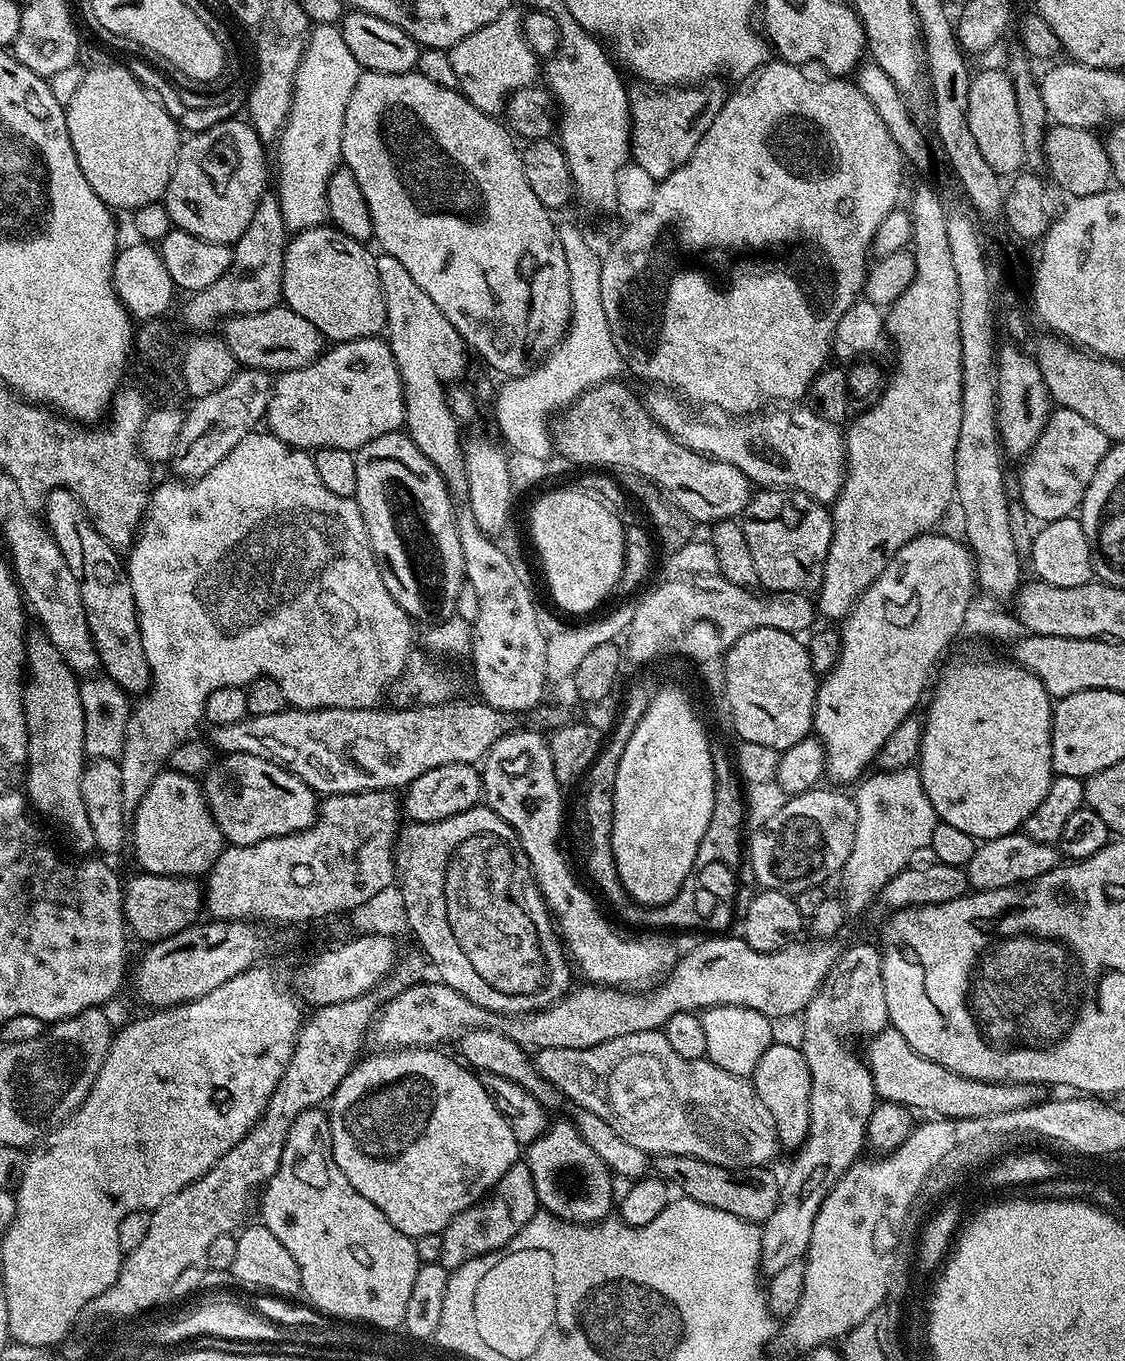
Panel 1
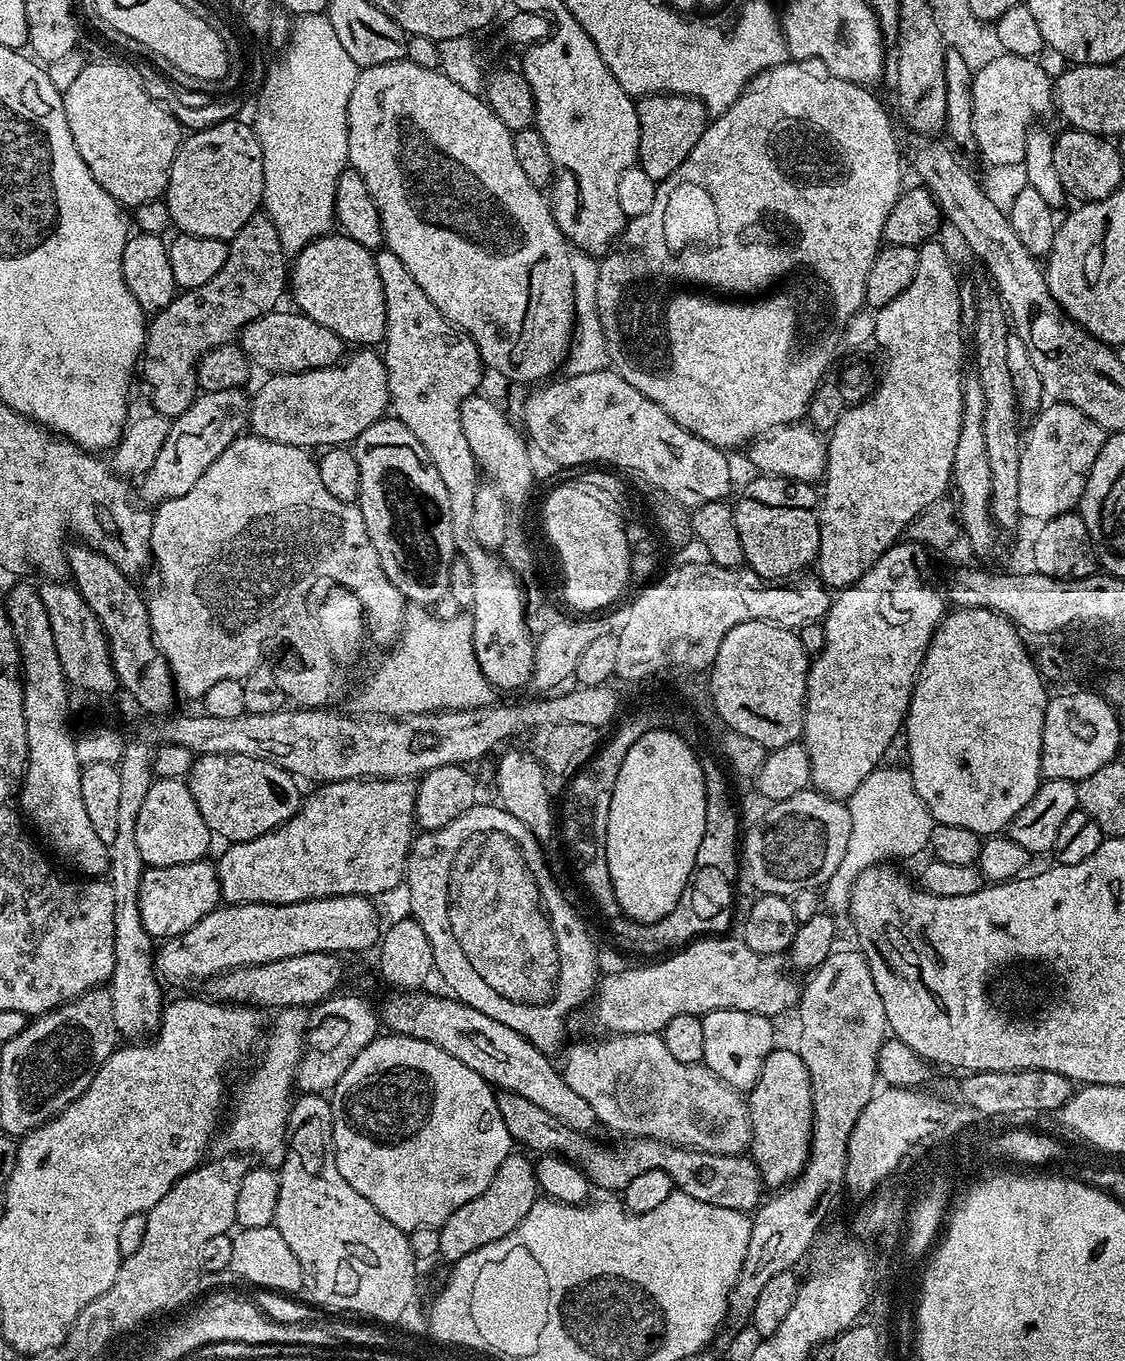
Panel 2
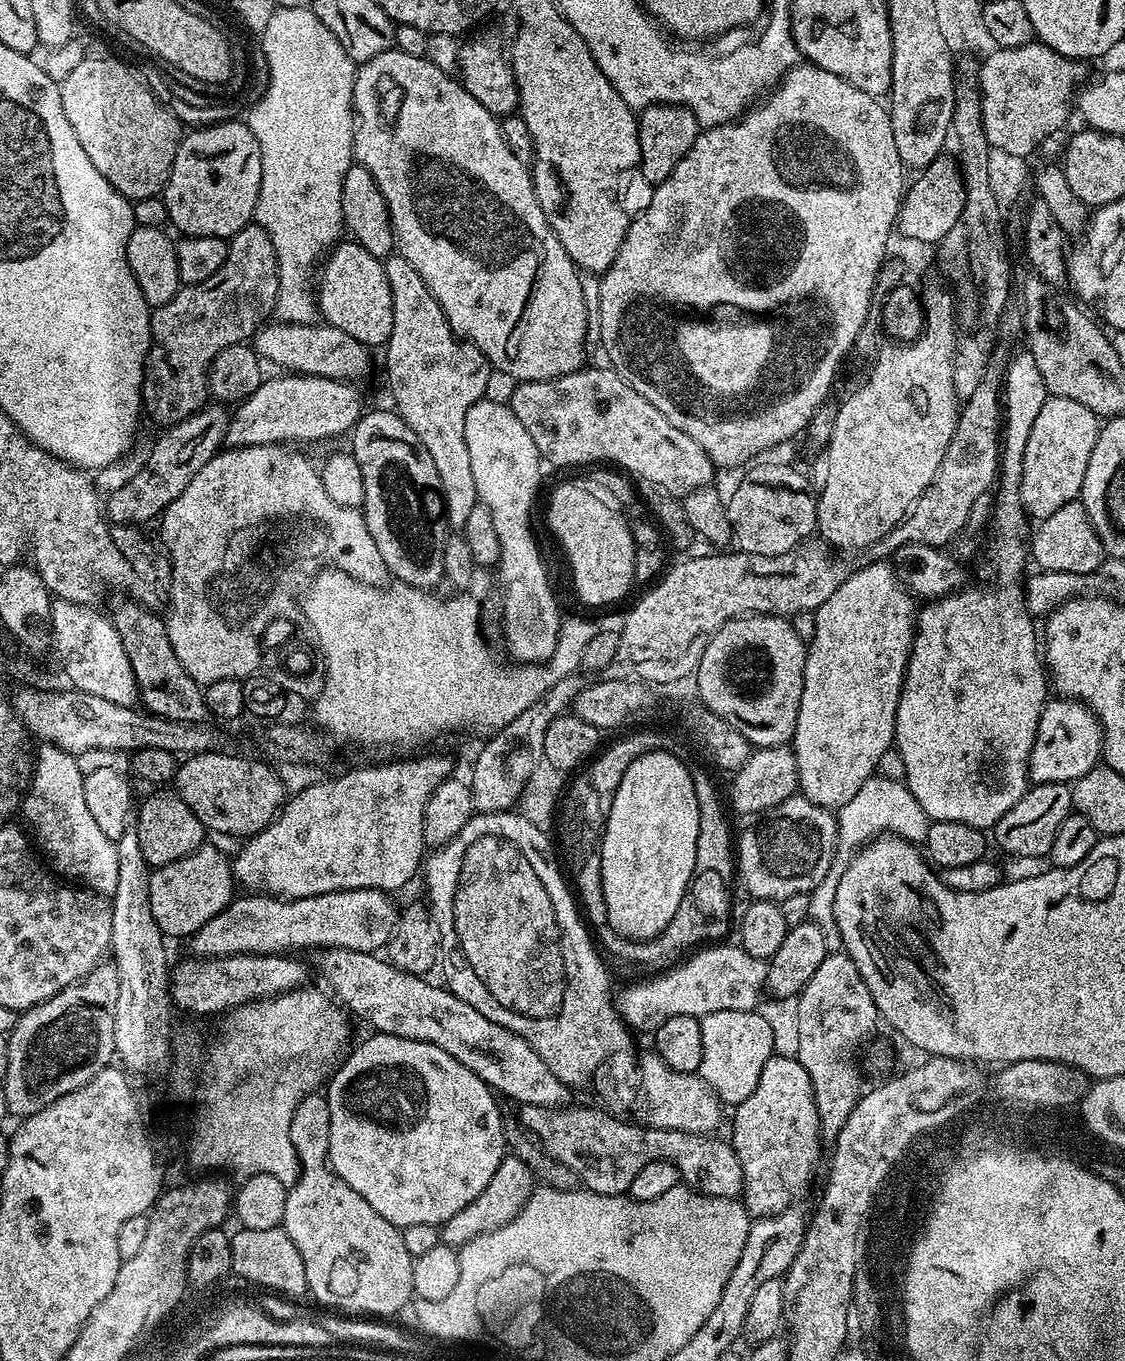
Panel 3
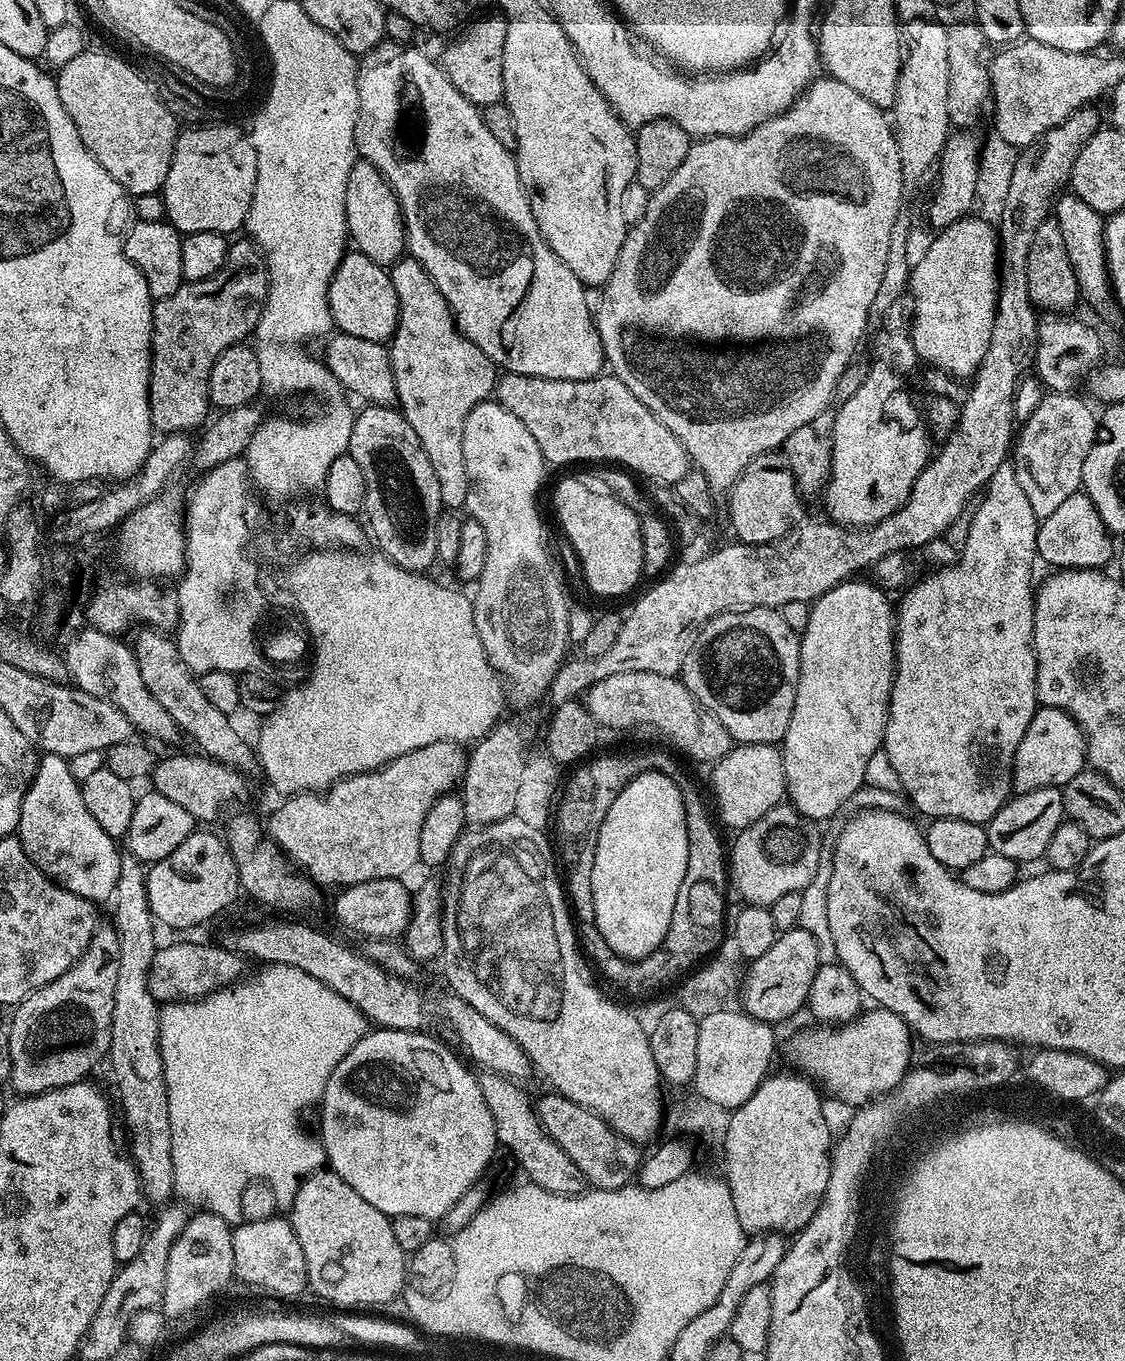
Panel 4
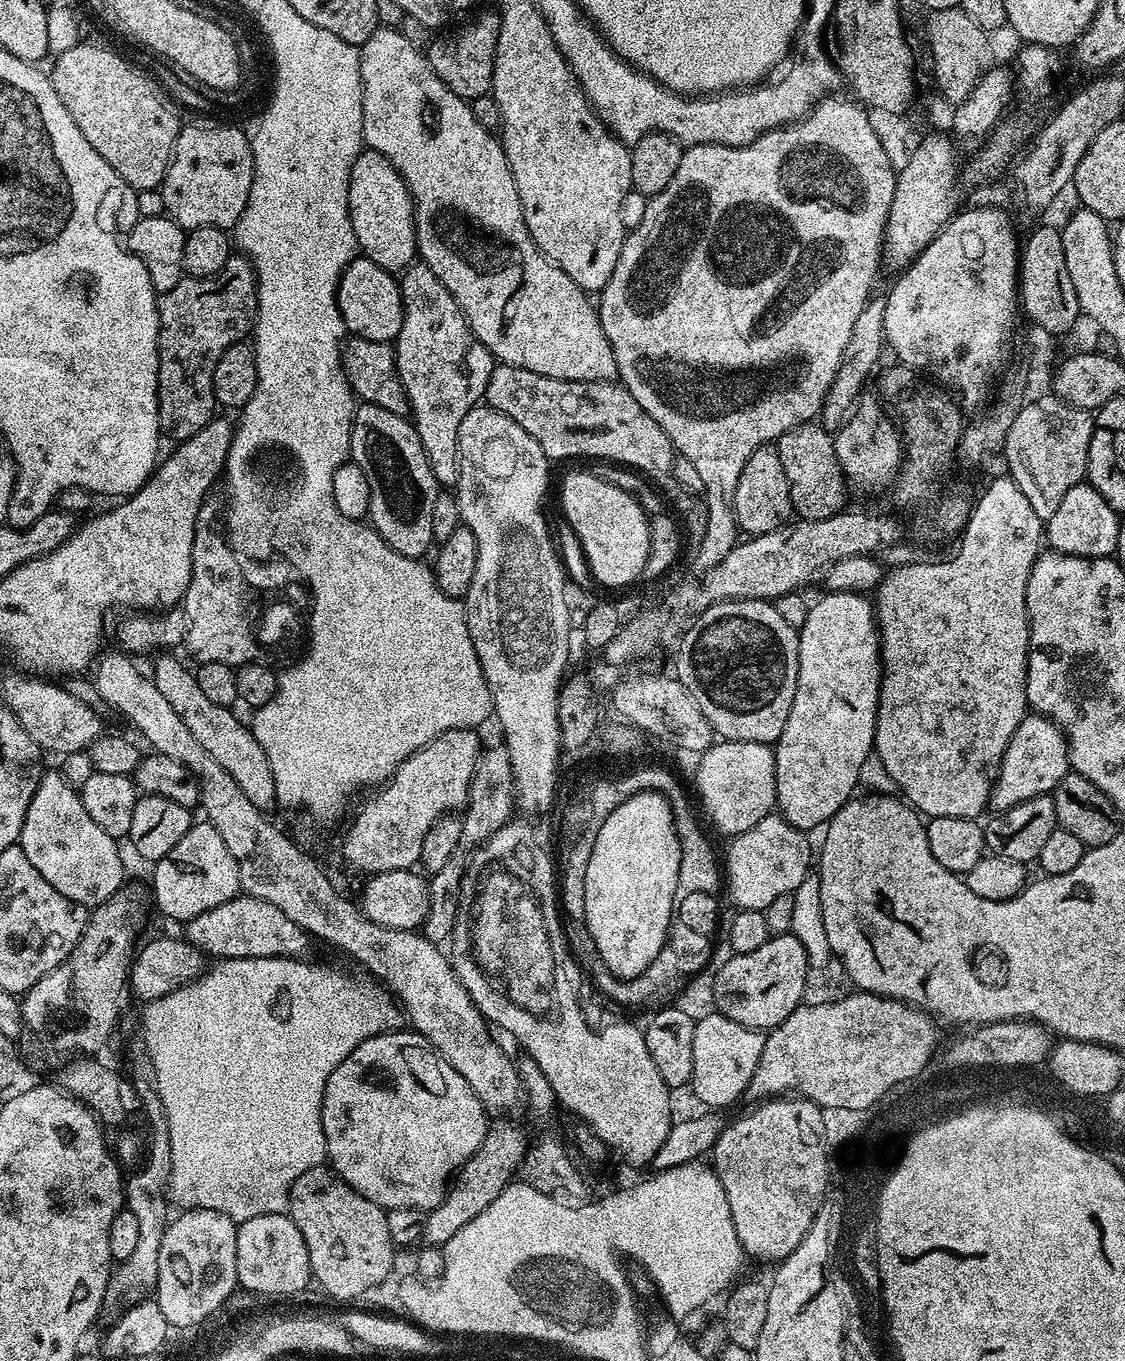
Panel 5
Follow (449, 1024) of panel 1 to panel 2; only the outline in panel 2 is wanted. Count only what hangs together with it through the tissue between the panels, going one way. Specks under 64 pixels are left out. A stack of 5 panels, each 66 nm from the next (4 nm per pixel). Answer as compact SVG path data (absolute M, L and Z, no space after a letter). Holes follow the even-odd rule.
M697 938L687 946L665 955L663 958L657 959L655 962L648 962L645 968L624 968L621 972L612 972L608 977L601 979L597 983L595 993L587 1005L586 1013L588 1012L588 1020L594 1027L600 1031L600 1034L615 1034L618 1036L629 1036L630 1034L650 1034L651 1032L663 1033L666 1022L671 1022L674 1018L678 1018L678 1014L694 1014L695 1016L703 1017L708 1012L714 1010L742 1010L743 1012L753 1012L759 1016L769 1018L777 1018L783 1012L788 1012L797 1007L800 1002L801 985L795 984L790 977L784 976L784 964L786 968L786 960L783 955L767 956L766 954L755 953L750 946L744 944L743 939L724 940L728 938Z

